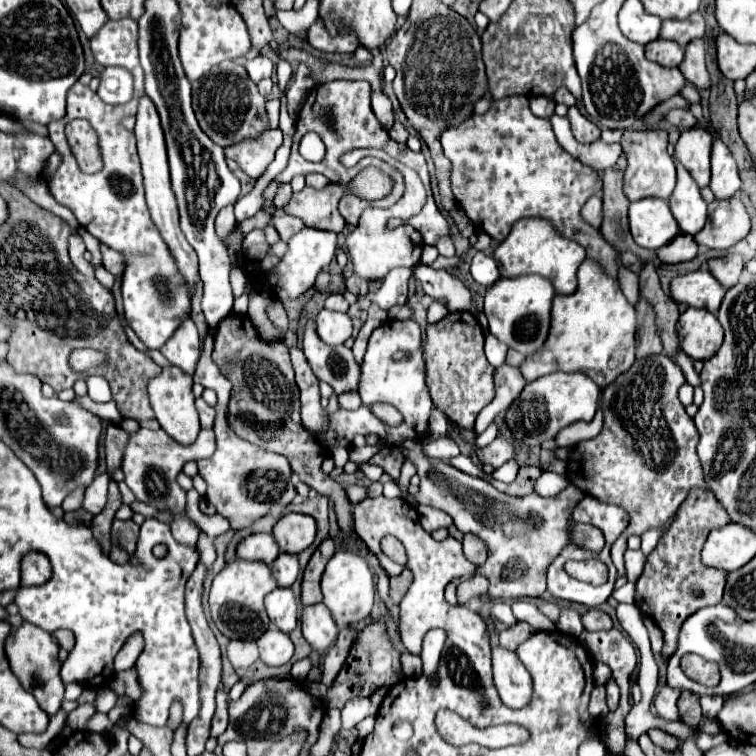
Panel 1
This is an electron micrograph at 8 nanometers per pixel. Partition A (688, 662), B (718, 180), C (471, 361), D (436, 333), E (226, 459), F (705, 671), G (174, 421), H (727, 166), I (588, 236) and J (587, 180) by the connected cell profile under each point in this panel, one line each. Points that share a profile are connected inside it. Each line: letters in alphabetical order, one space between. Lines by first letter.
A F
B H
C D
E
G
I J

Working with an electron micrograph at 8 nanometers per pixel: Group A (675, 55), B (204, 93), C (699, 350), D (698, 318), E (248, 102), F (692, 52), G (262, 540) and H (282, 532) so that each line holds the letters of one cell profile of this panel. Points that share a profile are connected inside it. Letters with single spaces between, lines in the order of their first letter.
A
B E
C D
F
G
H

